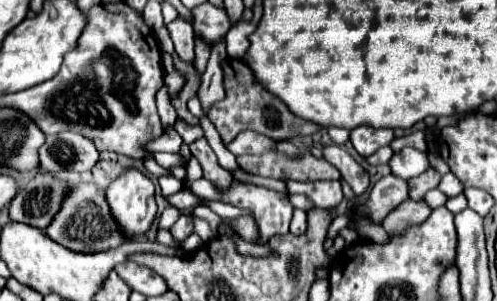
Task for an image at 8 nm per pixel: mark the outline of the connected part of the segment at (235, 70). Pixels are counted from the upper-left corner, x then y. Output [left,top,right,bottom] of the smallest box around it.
[209,57,317,145]

